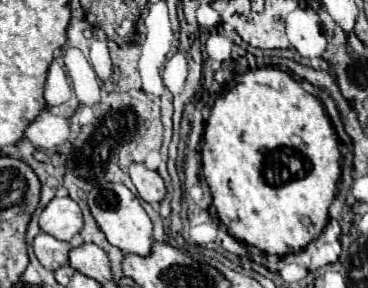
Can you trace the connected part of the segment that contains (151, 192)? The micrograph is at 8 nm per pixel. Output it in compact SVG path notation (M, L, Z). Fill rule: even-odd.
M142 163L130 165L130 179L138 189L138 195L146 203L158 203L166 195L166 187L162 177L156 171L146 169Z

